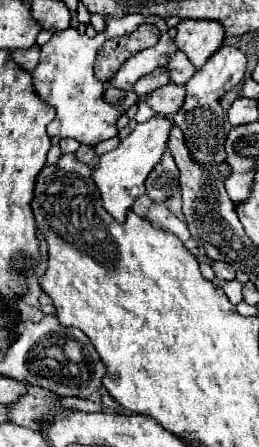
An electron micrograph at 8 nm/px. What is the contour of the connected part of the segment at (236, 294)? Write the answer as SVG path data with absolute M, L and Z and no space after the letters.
M213 279L213 283L215 283L215 285L219 285L219 287L225 291L225 295L229 297L229 301L231 301L233 305L241 303L241 299L243 299L243 297L241 297L241 287L243 287L243 285L241 285L239 281L235 281L235 279L233 279L233 281L221 281L221 279Z

